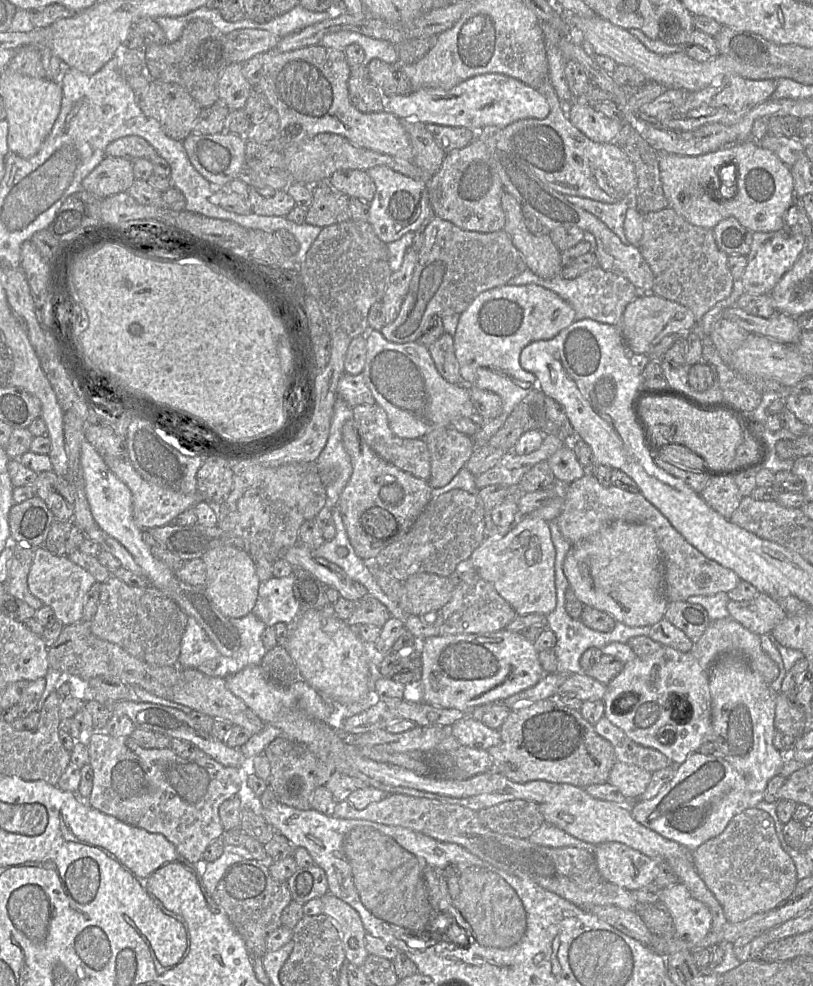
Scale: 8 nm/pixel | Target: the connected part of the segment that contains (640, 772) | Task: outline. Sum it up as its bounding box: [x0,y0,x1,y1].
[608,761,652,799]

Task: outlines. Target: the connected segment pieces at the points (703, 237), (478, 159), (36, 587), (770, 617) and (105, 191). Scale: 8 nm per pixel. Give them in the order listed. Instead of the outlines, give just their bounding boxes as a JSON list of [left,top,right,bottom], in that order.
[[638,206,732,323],[427,137,505,233],[28,547,95,626],[727,593,787,635],[82,157,134,198]]

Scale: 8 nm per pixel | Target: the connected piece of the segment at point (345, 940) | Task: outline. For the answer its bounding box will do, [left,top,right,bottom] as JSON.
[320,892,369,966]

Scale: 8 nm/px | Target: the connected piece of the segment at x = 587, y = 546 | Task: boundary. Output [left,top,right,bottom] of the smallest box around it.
[563,521,668,627]

